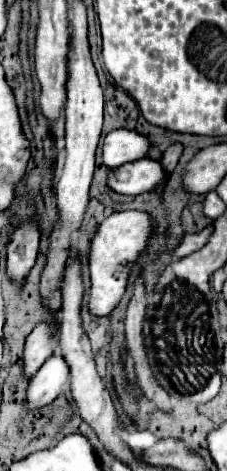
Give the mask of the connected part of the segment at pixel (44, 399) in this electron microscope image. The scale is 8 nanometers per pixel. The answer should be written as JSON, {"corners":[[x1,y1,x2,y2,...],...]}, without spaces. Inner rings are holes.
{"corners":[[53,352,51,358,37,370,27,388,27,406,37,408,53,402,61,388,67,384,67,362,59,352]]}

